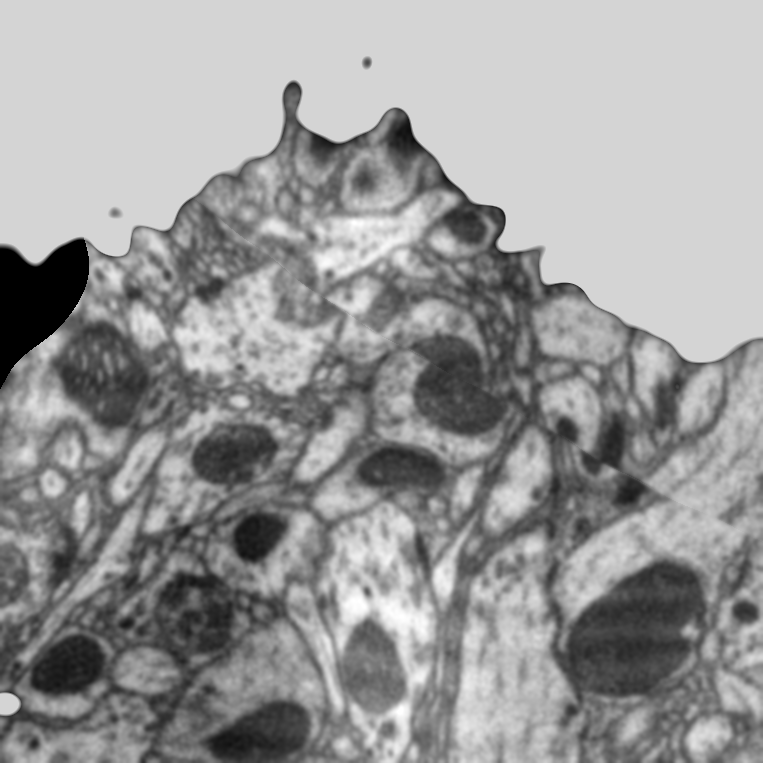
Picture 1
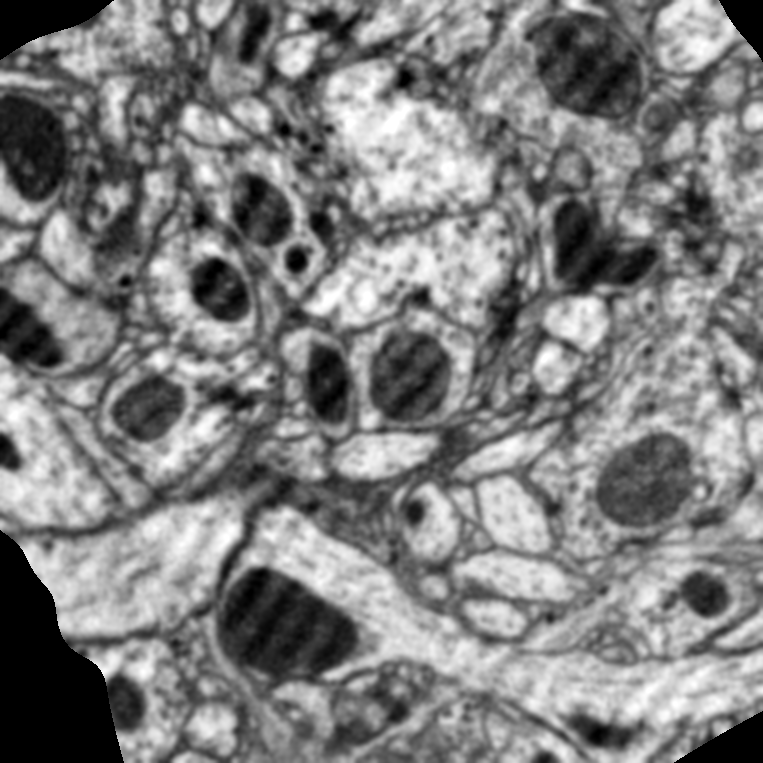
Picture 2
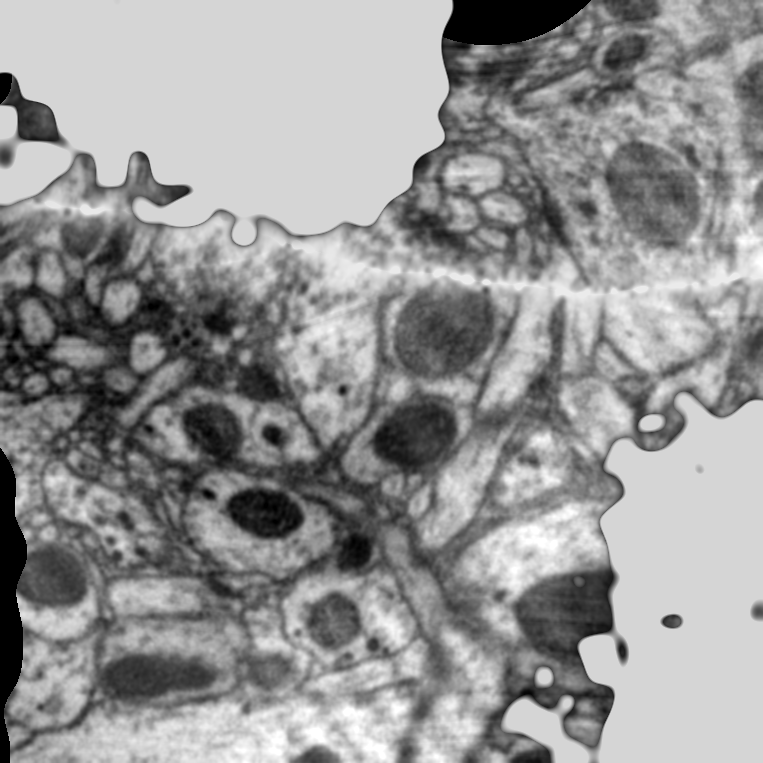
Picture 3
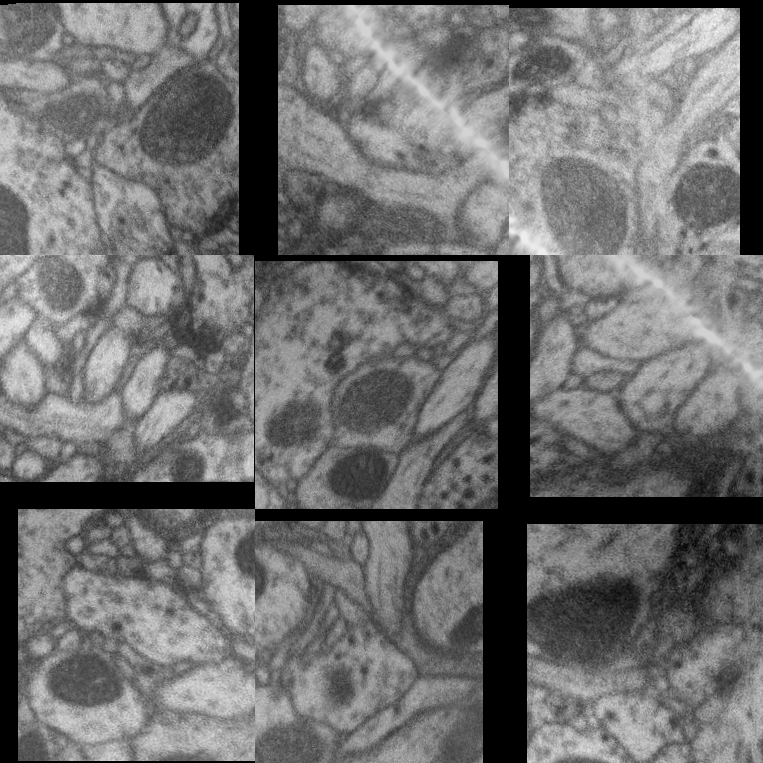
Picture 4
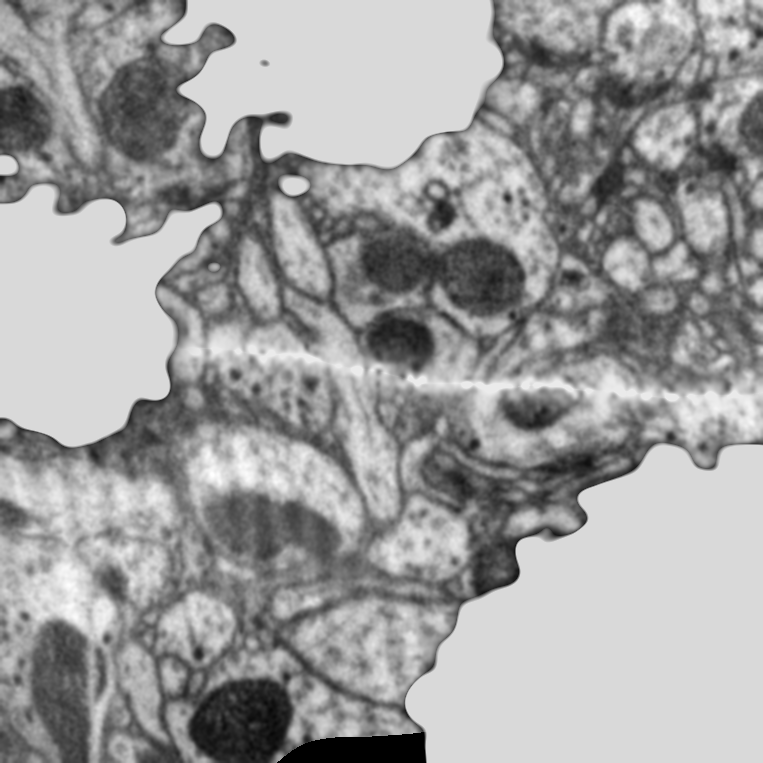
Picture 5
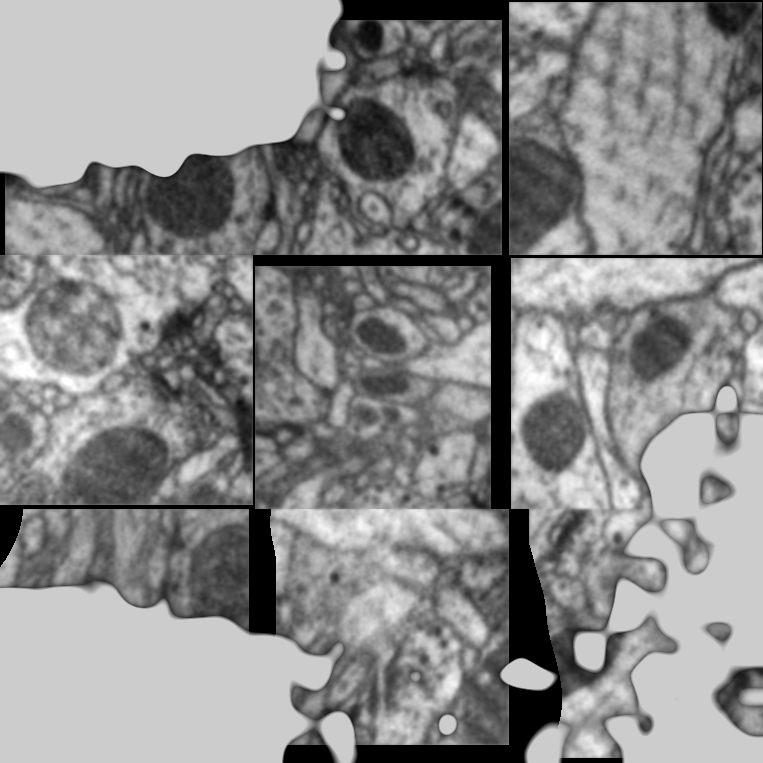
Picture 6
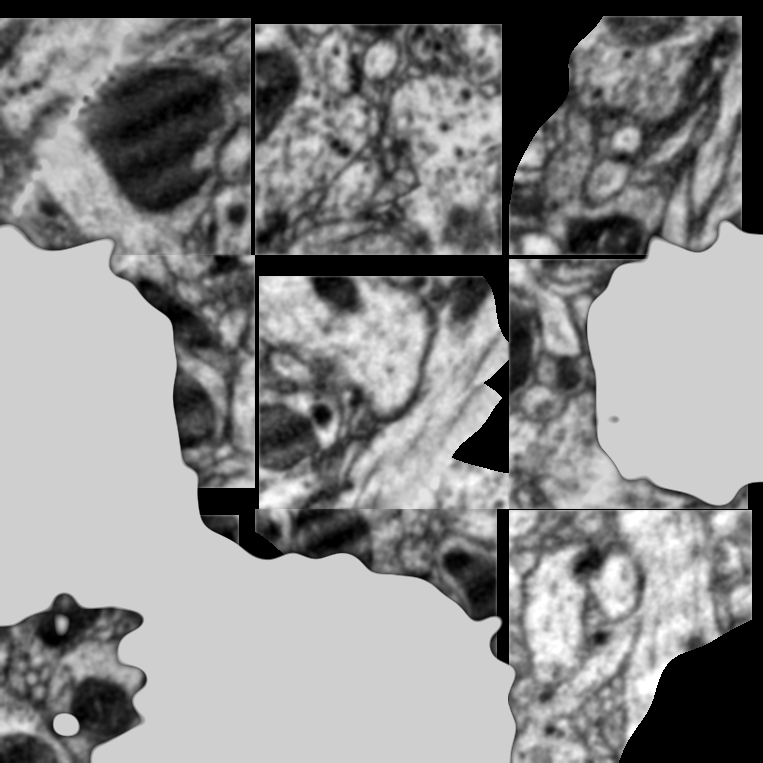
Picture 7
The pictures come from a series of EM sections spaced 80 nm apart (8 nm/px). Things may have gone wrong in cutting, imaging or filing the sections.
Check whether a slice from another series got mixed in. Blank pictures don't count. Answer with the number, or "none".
none

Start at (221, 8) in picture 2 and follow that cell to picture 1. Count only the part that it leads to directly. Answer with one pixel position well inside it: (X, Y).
(66, 448)

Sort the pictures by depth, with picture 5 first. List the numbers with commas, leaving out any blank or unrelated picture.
5, 4, 3, 2, 7, 1, 6

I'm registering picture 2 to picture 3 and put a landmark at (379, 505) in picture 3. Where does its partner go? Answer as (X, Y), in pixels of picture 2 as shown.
(275, 388)

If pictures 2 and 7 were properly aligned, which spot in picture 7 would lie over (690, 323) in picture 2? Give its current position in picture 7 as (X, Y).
(544, 449)

